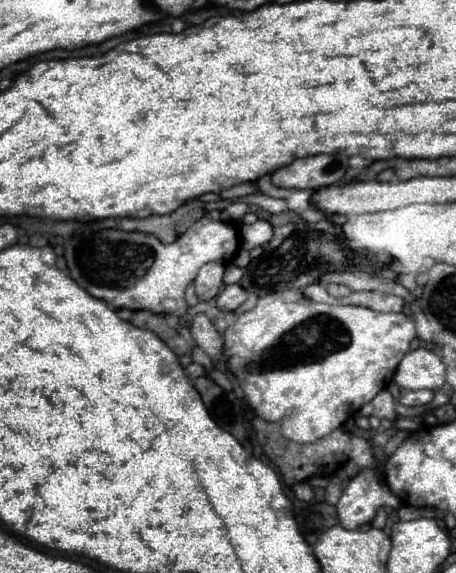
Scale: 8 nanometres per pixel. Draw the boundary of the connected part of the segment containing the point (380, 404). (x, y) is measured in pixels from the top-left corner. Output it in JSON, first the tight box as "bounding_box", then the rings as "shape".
{"bounding_box":[359,390,395,420],"shape":[[[383,390],[383,392],[379,392],[371,402],[367,402],[361,410],[359,410],[359,414],[361,416],[377,416],[377,418],[389,418],[389,420],[393,420],[395,418],[395,402],[393,402],[393,396],[389,394],[389,390]]]}

